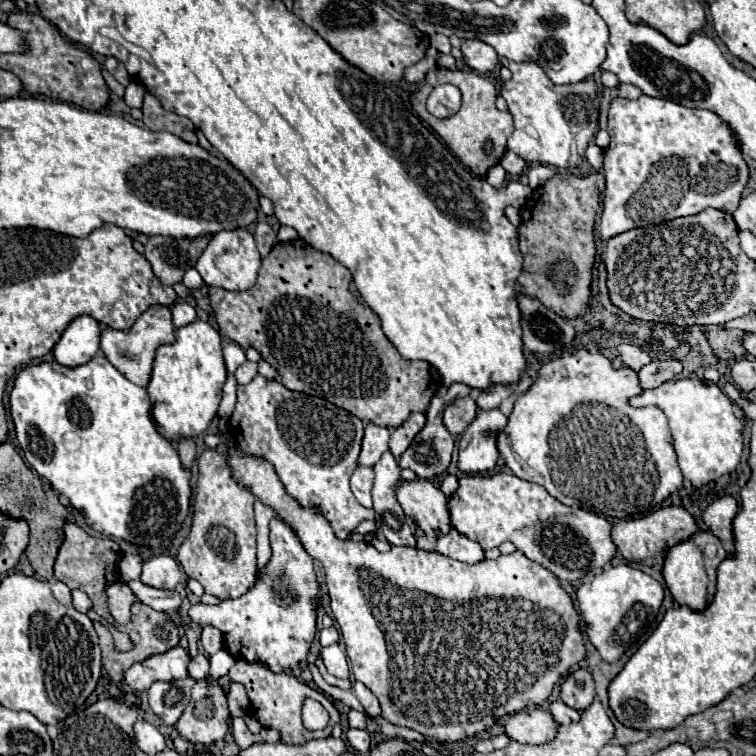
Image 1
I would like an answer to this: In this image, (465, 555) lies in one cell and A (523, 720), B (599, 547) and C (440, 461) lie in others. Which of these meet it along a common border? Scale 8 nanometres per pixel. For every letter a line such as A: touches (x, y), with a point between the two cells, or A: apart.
A: apart
B: touches (468, 537)
C: apart

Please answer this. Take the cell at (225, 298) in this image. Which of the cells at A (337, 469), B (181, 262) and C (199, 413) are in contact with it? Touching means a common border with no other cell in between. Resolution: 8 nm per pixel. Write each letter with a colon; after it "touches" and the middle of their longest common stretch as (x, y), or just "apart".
A: touches (323, 398)
B: apart
C: touches (218, 330)

